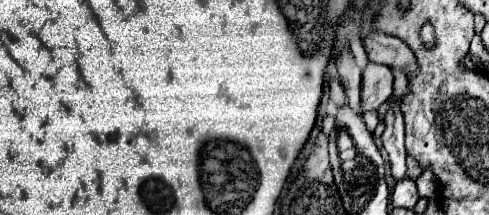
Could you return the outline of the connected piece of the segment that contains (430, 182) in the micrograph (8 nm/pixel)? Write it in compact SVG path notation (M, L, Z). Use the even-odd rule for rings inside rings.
M425 169L423 175L417 179L417 189L419 197L427 197L429 199L429 197L437 195L437 179L429 169Z

